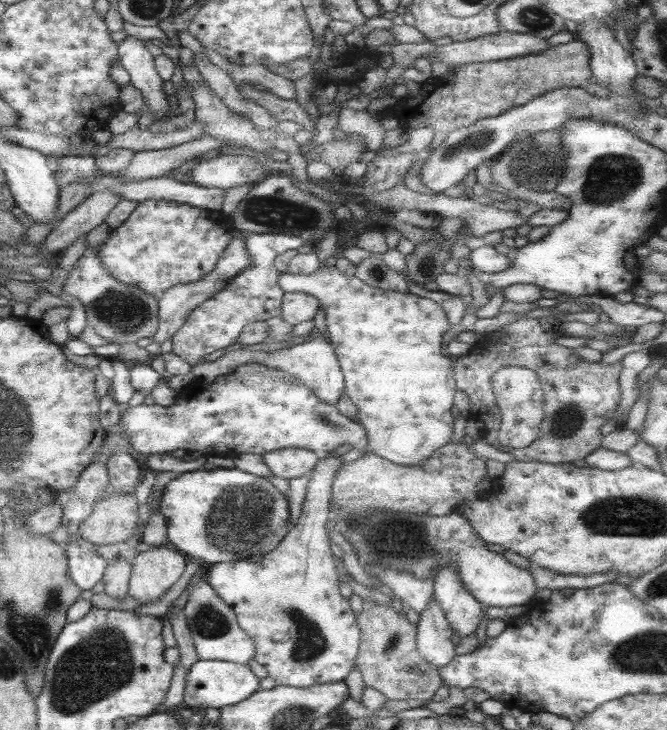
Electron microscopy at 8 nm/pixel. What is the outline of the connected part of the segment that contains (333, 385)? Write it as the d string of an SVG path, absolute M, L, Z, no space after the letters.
M315 327L307 335L309 335L307 341L273 352L245 349L225 351L225 354L219 356L212 362L205 361L192 366L190 371L194 377L199 377L206 382L213 382L214 377L238 370L241 364L247 362L259 363L265 365L267 368L292 374L299 383L311 390L323 404L335 406L336 400L339 400L339 397L344 394L344 384L336 354L332 346L323 339L323 336L319 334L319 331Z

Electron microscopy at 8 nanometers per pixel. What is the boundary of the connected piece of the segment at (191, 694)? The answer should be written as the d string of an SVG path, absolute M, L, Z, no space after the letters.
M199 660L191 664L184 677L183 702L191 709L220 709L237 704L259 689L260 678L253 675L247 665L218 660Z

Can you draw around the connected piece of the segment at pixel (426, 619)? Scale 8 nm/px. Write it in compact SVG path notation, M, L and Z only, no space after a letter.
M433 594L427 603L427 609L419 614L416 628L416 649L419 656L431 666L441 668L456 654L451 638L452 630L444 613L435 603Z

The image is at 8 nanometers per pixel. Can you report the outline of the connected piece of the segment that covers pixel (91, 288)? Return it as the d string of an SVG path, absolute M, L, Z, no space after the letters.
M102 243L83 251L62 282L61 292L83 305L86 324L93 328L97 336L108 342L131 343L139 338L149 338L158 325L156 298L110 277L97 260L98 248L101 248L101 245Z

